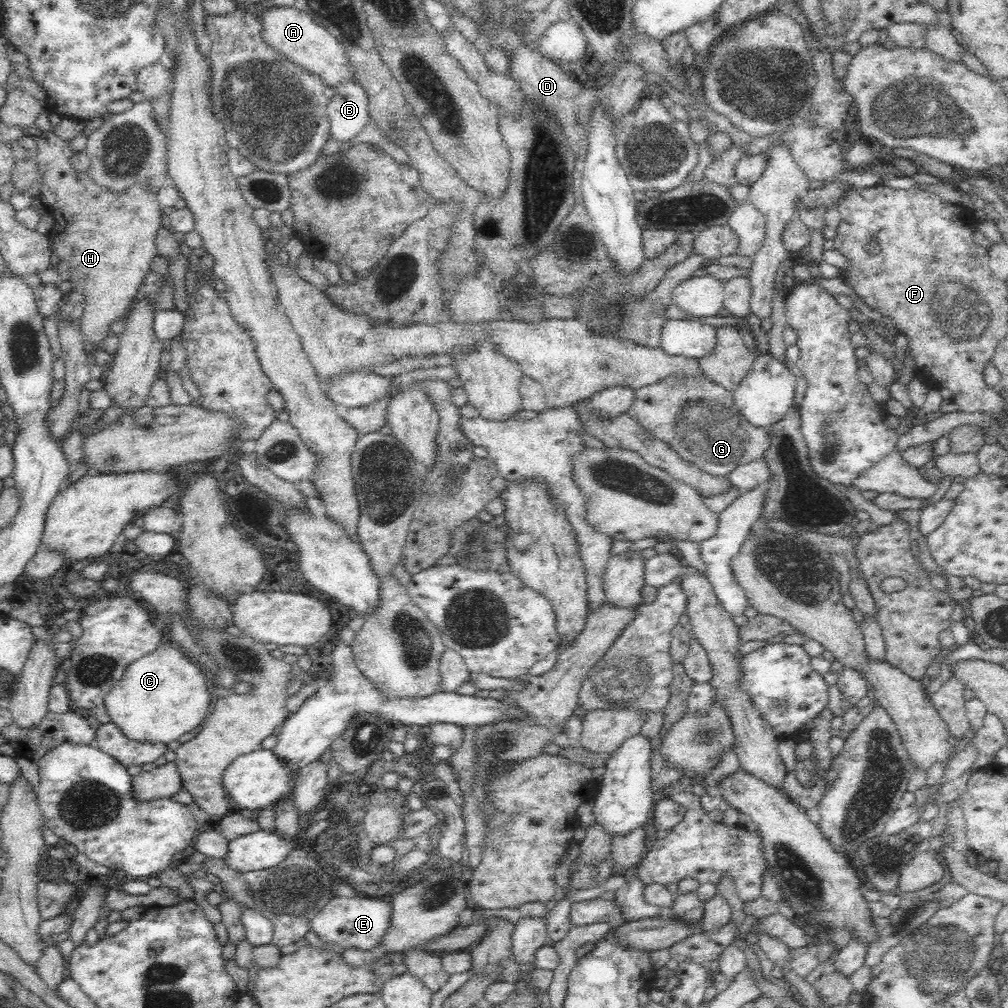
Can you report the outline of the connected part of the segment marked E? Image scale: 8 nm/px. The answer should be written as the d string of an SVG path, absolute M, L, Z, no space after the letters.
M363 895L355 898L336 896L313 918L311 930L318 934L321 938L321 943L332 942L332 944L340 944L344 948L353 946L354 948L358 948L358 950L374 952L383 943L383 938L386 936L391 925L391 916L392 909L389 899Z

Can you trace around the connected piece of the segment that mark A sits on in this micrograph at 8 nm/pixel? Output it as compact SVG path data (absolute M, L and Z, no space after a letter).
M273 5L260 13L260 21L262 41L277 49L277 53L284 56L289 62L318 76L325 83L325 87L336 87L343 81L350 81L354 78L350 60L344 53L342 45L325 27L314 22L314 19L306 12L299 11L295 6Z

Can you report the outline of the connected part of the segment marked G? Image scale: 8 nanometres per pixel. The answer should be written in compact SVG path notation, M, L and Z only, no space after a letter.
M668 377L662 382L638 389L635 391L634 400L626 415L638 421L638 424L650 433L650 436L666 443L680 458L716 477L726 477L739 466L762 460L770 446L768 429L756 427L748 422L748 419L735 405L733 391L726 390L726 387L708 378L696 381L696 379Z

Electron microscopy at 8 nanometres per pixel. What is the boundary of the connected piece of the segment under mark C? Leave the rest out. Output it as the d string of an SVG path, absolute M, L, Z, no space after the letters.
M164 643L150 654L128 666L124 677L105 698L105 707L113 722L132 740L174 742L186 732L196 730L208 718L211 695L207 677L188 659L180 644Z

